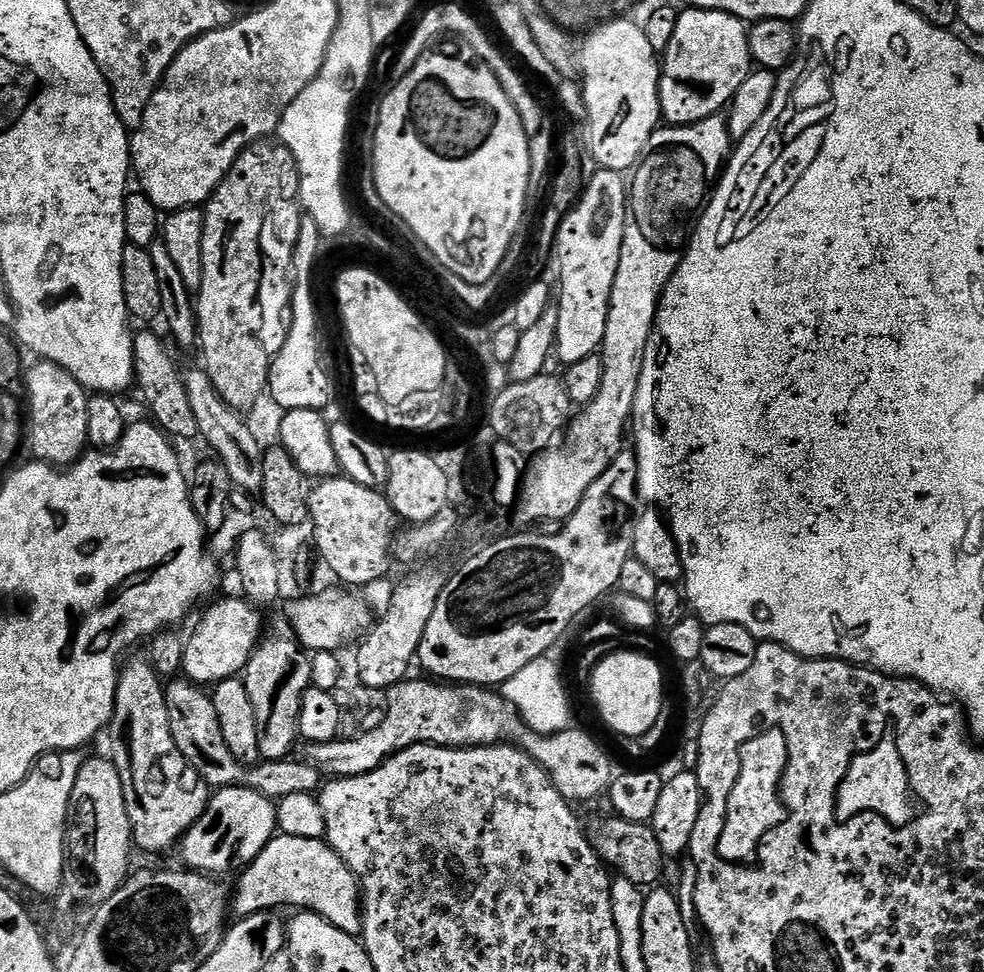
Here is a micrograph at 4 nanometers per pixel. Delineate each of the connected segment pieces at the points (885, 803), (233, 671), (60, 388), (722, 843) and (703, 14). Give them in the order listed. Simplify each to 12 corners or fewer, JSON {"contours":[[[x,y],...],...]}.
{"contours":[[[888,732],[841,777],[837,821],[876,813],[905,828],[918,808]],[[217,599],[184,645],[197,686],[239,677],[262,639],[261,609]],[[62,366],[26,372],[26,444],[61,470],[89,447],[89,393]],[[777,727],[739,747],[719,856],[751,863],[787,812]],[[688,8],[662,53],[668,126],[723,113],[754,71],[745,21]]]}

